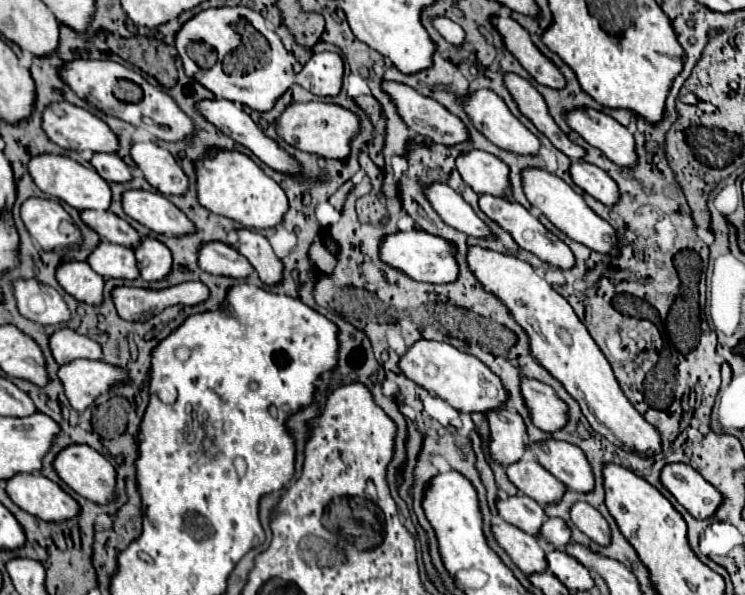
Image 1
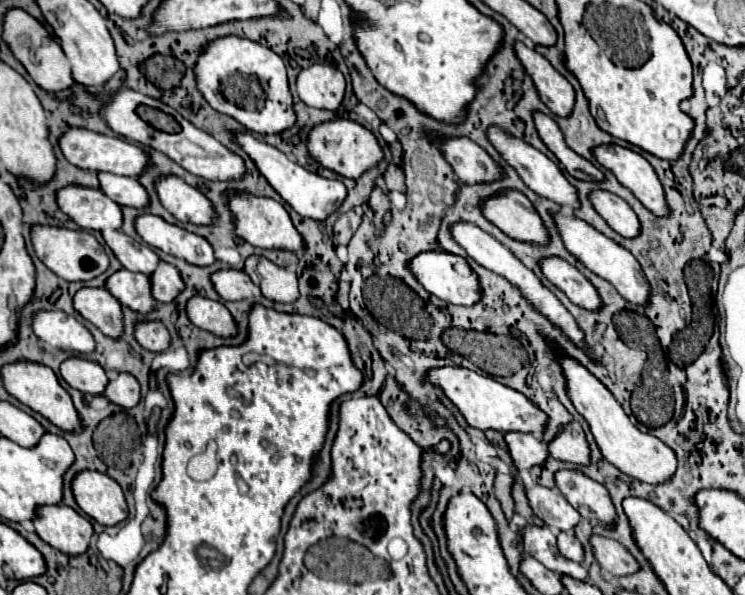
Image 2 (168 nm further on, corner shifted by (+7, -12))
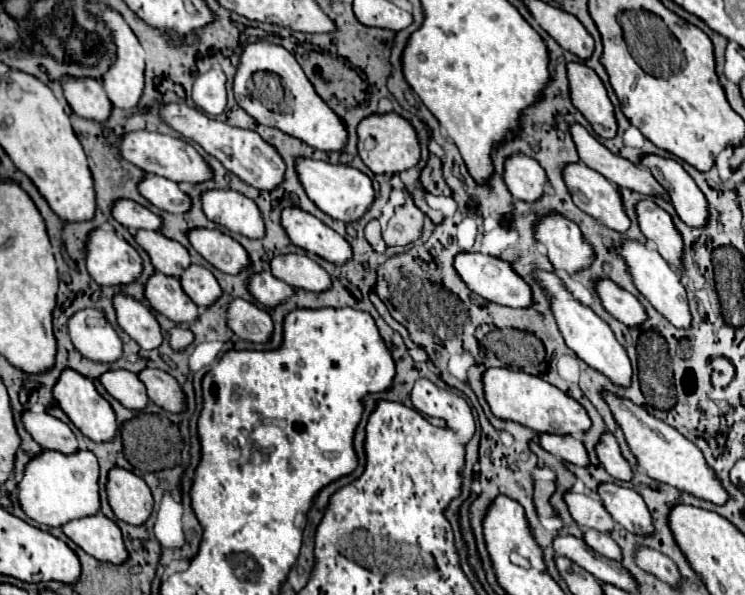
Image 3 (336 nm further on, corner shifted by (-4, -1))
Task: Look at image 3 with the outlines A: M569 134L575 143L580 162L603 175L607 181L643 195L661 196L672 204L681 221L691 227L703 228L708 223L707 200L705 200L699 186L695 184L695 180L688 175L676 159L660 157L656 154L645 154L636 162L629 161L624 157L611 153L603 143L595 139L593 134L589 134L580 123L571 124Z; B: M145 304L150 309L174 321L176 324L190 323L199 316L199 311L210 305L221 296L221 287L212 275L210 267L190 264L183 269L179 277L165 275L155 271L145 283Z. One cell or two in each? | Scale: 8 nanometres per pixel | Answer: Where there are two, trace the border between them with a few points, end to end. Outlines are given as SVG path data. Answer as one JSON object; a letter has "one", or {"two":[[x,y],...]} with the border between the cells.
{"A":{"two":[[637,161],[660,184],[670,201]]},"B":{"two":[[178,277],[180,288],[200,309]]}}

